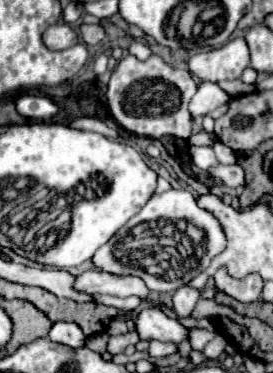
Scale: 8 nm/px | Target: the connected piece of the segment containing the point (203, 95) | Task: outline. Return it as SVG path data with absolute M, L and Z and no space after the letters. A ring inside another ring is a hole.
M201 82L197 94L193 96L193 100L189 104L189 110L191 110L193 118L195 116L205 116L207 112L215 110L217 106L229 104L229 100L231 100L231 94L227 94L219 84L215 84L215 82Z

